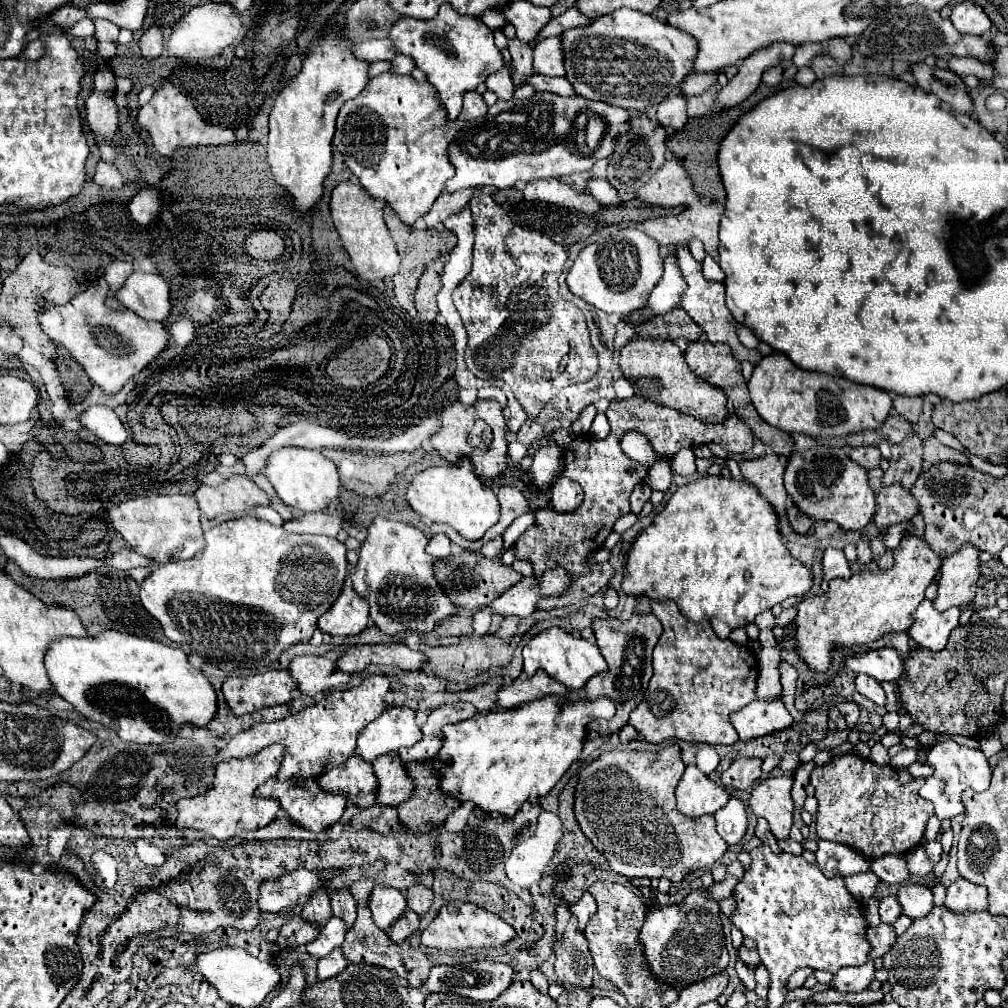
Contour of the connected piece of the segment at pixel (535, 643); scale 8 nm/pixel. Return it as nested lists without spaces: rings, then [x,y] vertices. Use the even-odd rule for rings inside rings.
[[[551,627],[529,639],[527,645],[523,647],[523,659],[525,659],[523,665],[525,677],[533,677],[537,669],[543,669],[549,677],[557,679],[567,689],[581,689],[593,675],[607,671],[607,663],[599,653],[597,645],[593,645],[587,639],[575,639],[571,633],[559,627]]]

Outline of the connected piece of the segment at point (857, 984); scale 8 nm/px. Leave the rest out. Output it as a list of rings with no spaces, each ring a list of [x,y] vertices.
[[[865,961],[865,965],[859,967],[843,967],[837,973],[833,973],[833,979],[829,983],[831,989],[851,993],[851,991],[863,991],[867,985],[875,979],[875,967],[873,961]]]

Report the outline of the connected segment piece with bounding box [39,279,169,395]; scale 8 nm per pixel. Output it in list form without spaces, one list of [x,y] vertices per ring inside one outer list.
[[[97,279],[89,285],[87,291],[79,293],[67,305],[51,307],[39,311],[41,327],[47,335],[63,345],[73,359],[85,369],[91,383],[99,385],[105,393],[113,395],[123,389],[123,385],[137,375],[143,367],[147,367],[169,341],[169,333],[163,323],[145,321],[133,311],[111,311],[105,305],[109,285],[105,279]]]

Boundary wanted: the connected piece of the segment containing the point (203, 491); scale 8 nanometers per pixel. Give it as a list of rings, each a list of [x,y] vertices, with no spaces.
[[[235,475],[217,487],[201,485],[195,493],[201,511],[213,519],[225,513],[247,513],[257,505],[269,505],[269,495],[249,477]]]

